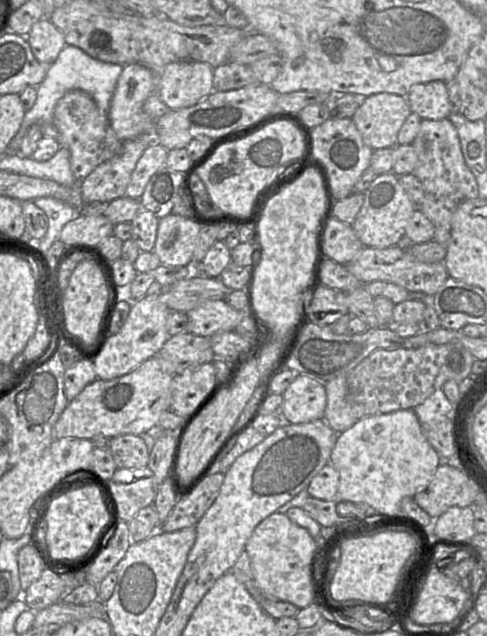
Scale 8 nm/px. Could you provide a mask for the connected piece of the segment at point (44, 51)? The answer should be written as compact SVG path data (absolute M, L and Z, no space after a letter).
M44 17L32 25L26 38L34 57L46 66L56 60L66 45L62 32Z

